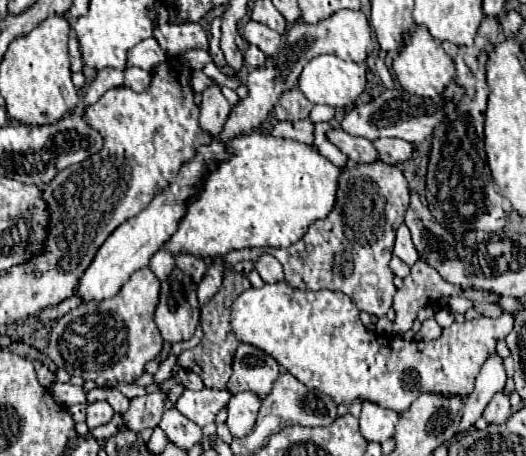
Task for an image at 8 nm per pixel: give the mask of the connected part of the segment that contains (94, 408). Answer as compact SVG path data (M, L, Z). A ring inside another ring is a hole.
M106 401L90 403L88 409L86 409L86 425L90 429L100 427L100 425L106 425L112 419L112 415L114 415L114 411L112 411L112 407Z

